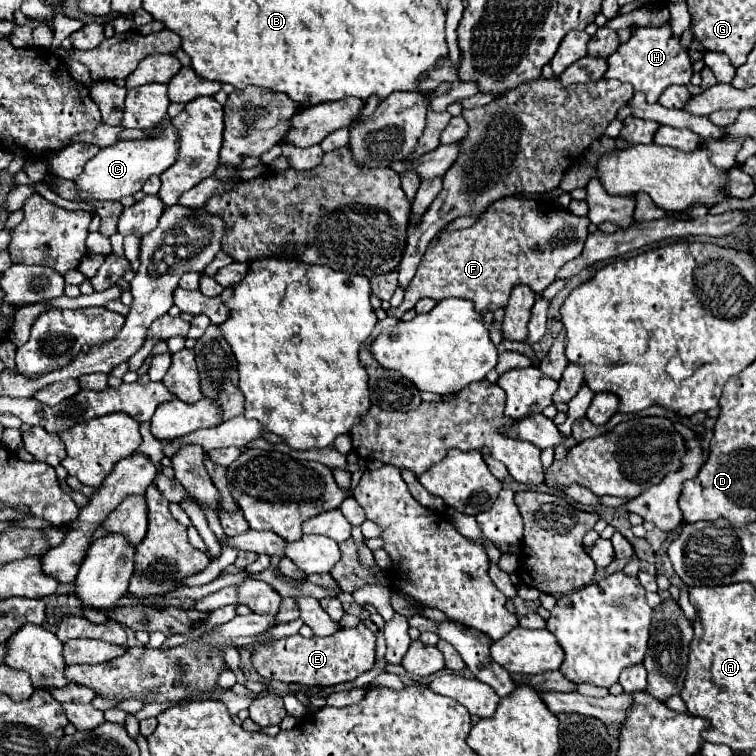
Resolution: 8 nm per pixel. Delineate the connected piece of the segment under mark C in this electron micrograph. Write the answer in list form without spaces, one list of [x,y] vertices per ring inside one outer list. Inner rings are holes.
[[[163,119],[159,127],[163,127],[165,131],[157,137],[139,141],[119,141],[111,147],[101,149],[93,159],[89,159],[83,167],[83,173],[75,179],[75,191],[79,199],[119,201],[121,197],[135,195],[137,191],[141,191],[143,183],[151,175],[161,175],[165,169],[169,169],[175,163],[177,155],[177,135],[169,119]]]

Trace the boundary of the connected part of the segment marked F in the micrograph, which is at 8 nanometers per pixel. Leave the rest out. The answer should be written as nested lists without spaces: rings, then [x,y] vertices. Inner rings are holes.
[[[505,197],[497,203],[491,203],[487,211],[479,217],[479,221],[469,229],[459,231],[445,231],[439,241],[433,239],[427,253],[423,255],[415,277],[411,279],[409,287],[405,289],[405,299],[399,307],[391,309],[391,315],[401,319],[407,309],[413,309],[415,303],[423,297],[433,301],[443,301],[447,297],[471,299],[477,307],[477,313],[493,311],[497,307],[505,307],[513,287],[529,285],[537,295],[541,295],[557,277],[557,271],[571,259],[579,257],[585,247],[585,239],[589,235],[589,219],[577,217],[571,211],[553,207],[549,201],[527,199],[527,197]]]

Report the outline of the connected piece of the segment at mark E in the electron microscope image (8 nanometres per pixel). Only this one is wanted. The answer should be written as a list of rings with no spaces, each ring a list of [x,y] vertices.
[[[363,623],[351,629],[337,629],[329,637],[305,639],[297,633],[279,639],[271,645],[257,645],[251,659],[257,673],[263,679],[277,679],[283,683],[305,683],[313,687],[329,687],[345,681],[353,681],[357,675],[373,669],[375,635]]]

